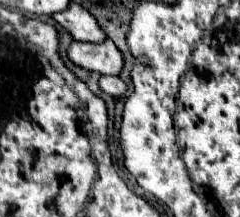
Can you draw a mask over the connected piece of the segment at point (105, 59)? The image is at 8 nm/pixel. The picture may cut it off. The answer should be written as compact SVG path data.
M109 40L101 44L71 42L67 48L67 58L87 72L99 72L109 76L117 76L123 68L123 54Z

